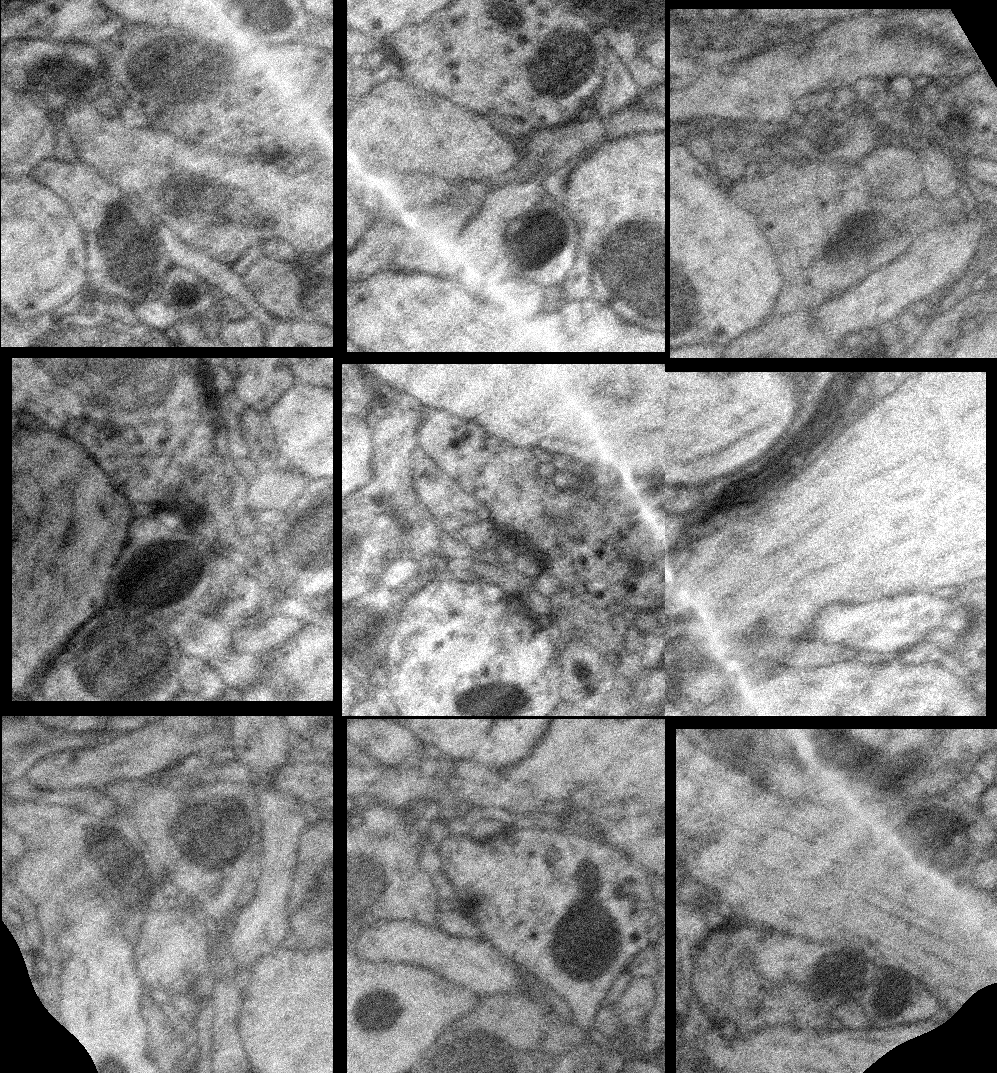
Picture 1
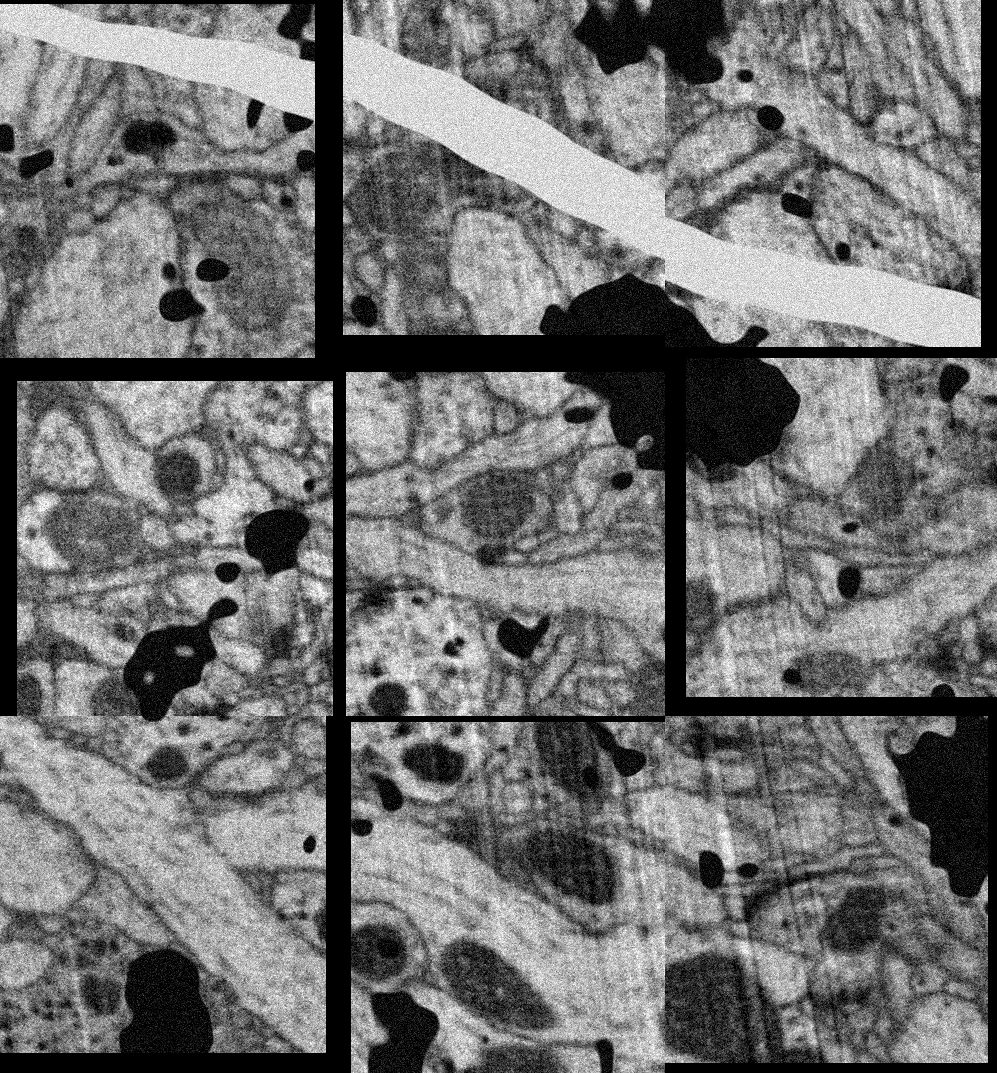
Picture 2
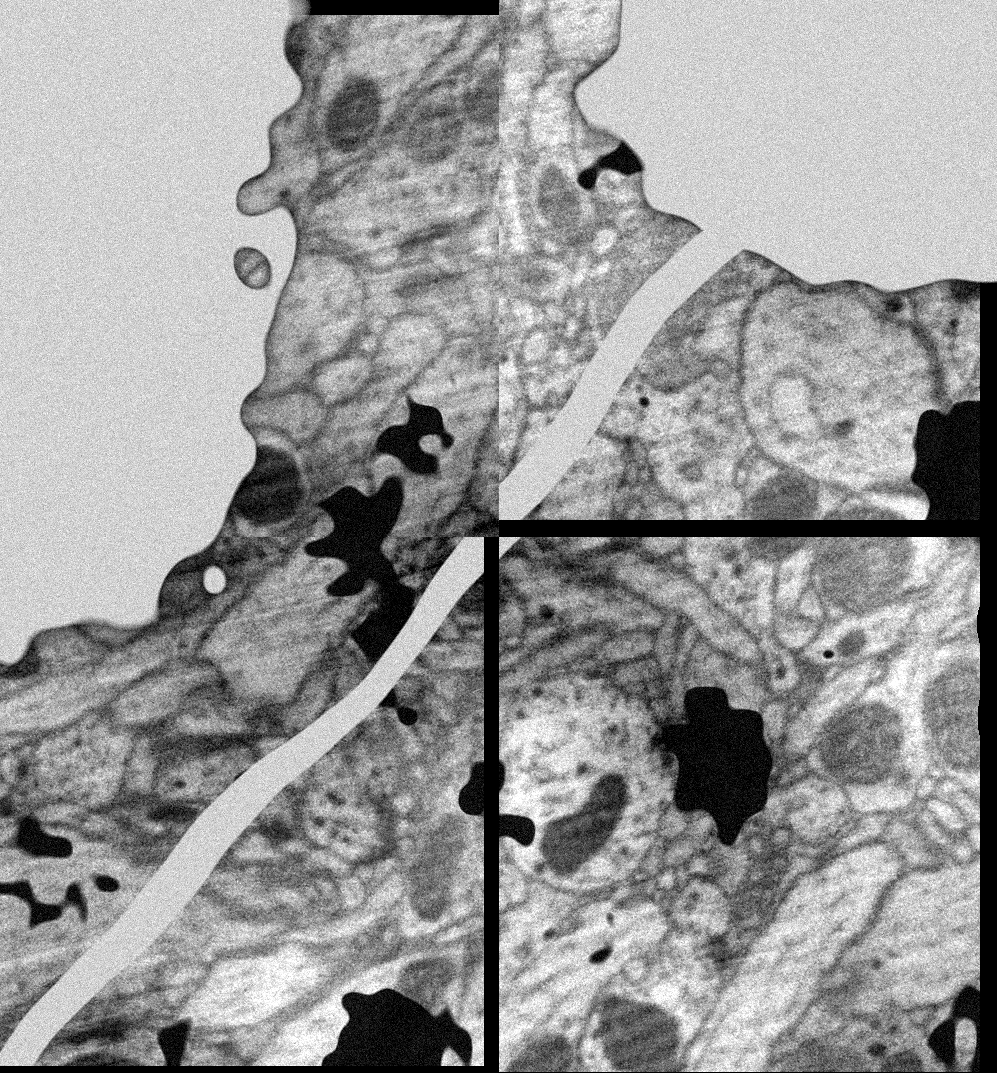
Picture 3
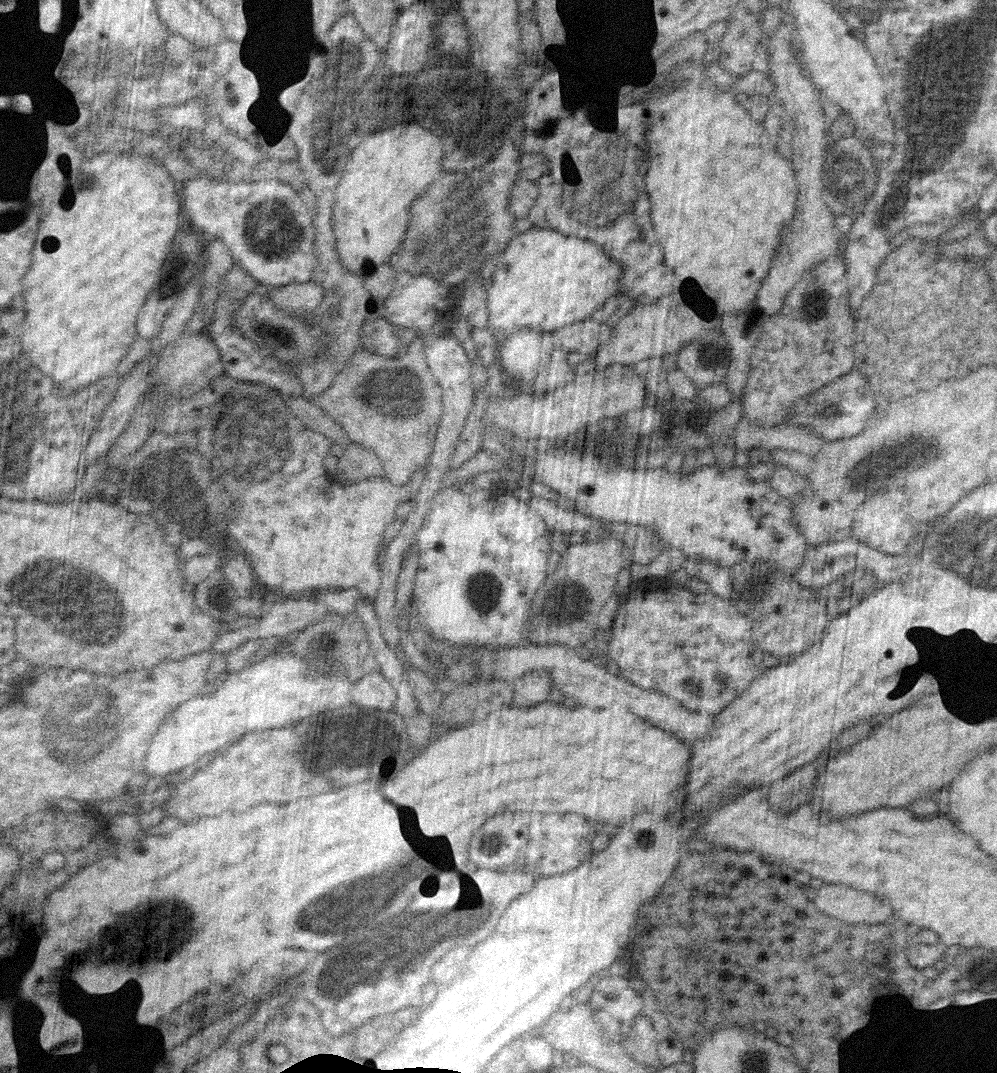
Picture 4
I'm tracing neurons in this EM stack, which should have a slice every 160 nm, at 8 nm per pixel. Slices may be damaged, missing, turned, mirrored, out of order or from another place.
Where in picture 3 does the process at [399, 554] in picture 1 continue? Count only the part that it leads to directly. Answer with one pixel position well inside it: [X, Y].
[559, 603]

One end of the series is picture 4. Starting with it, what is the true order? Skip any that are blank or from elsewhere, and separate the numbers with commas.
4, 2, 3, 1

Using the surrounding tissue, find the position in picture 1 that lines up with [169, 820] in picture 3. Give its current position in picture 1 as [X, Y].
[787, 488]

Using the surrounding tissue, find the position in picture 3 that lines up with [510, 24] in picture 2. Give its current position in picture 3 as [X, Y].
[432, 198]

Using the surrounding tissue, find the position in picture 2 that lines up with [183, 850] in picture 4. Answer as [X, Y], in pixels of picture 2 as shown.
[676, 939]

